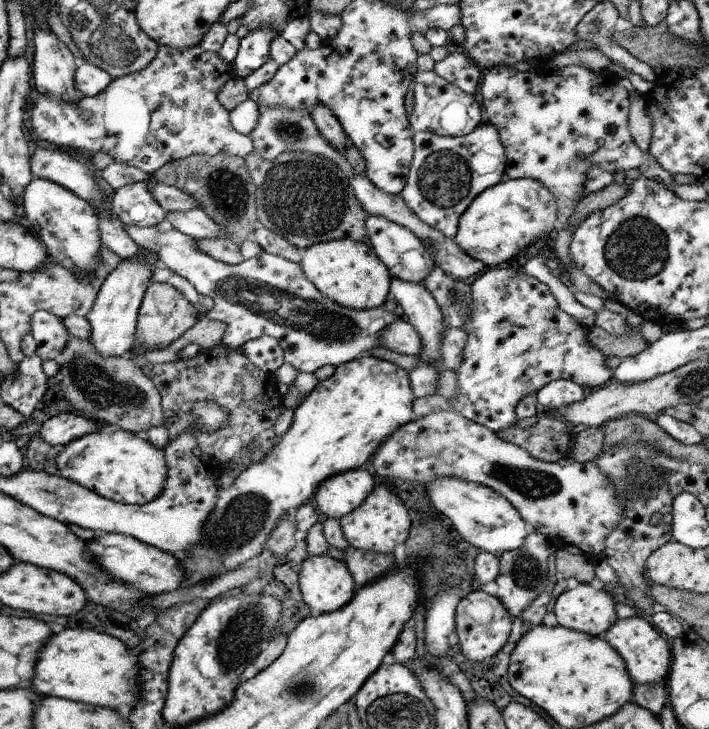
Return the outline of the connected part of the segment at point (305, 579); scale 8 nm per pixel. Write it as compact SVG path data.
M328 553L308 556L301 562L299 589L304 602L312 609L311 614L314 616L342 608L352 600L356 592L355 580L344 560L335 559Z

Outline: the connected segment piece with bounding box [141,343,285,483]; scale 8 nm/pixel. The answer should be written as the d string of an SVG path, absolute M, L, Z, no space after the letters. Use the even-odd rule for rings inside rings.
M220 343L210 349L201 348L194 358L155 364L145 362L141 367L160 394L163 426L167 428L169 442L183 433L198 436L197 444L216 460L226 483L254 463L266 459L281 441L281 436L274 431L274 423L285 406L277 389L276 376L259 369L240 350ZM196 401L214 401L223 406L229 414L229 425L215 433L200 431L190 414Z

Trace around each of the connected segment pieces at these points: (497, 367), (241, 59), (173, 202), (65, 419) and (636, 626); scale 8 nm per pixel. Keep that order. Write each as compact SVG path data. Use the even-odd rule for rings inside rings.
M510 265L487 268L471 282L471 312L462 328L468 340L462 364L455 370L457 396L448 399L456 412L498 432L514 426L518 420L516 405L525 396L537 393L552 381L568 379L594 390L609 384L614 369L606 365L605 354L589 341L587 332L590 328L559 307L546 283L526 274L522 268Z
M266 27L251 30L241 39L239 51L232 62L236 76L245 79L271 59L269 48L276 35L275 30Z
M154 178L149 182L149 189L155 201L167 213L187 211L201 206L200 201L191 194L172 185L158 183Z
M70 410L49 418L43 423L41 437L48 446L66 446L69 442L80 438L82 435L100 430L103 425L85 417L80 412Z
M641 613L625 619L616 619L616 622L602 634L602 637L625 662L634 686L665 682L668 678L672 660L670 640L658 632L648 618Z

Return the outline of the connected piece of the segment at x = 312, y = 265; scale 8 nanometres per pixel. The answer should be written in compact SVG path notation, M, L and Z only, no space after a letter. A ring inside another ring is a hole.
M343 238L309 246L303 250L300 266L306 278L340 306L363 311L382 307L389 298L391 272L367 241Z

